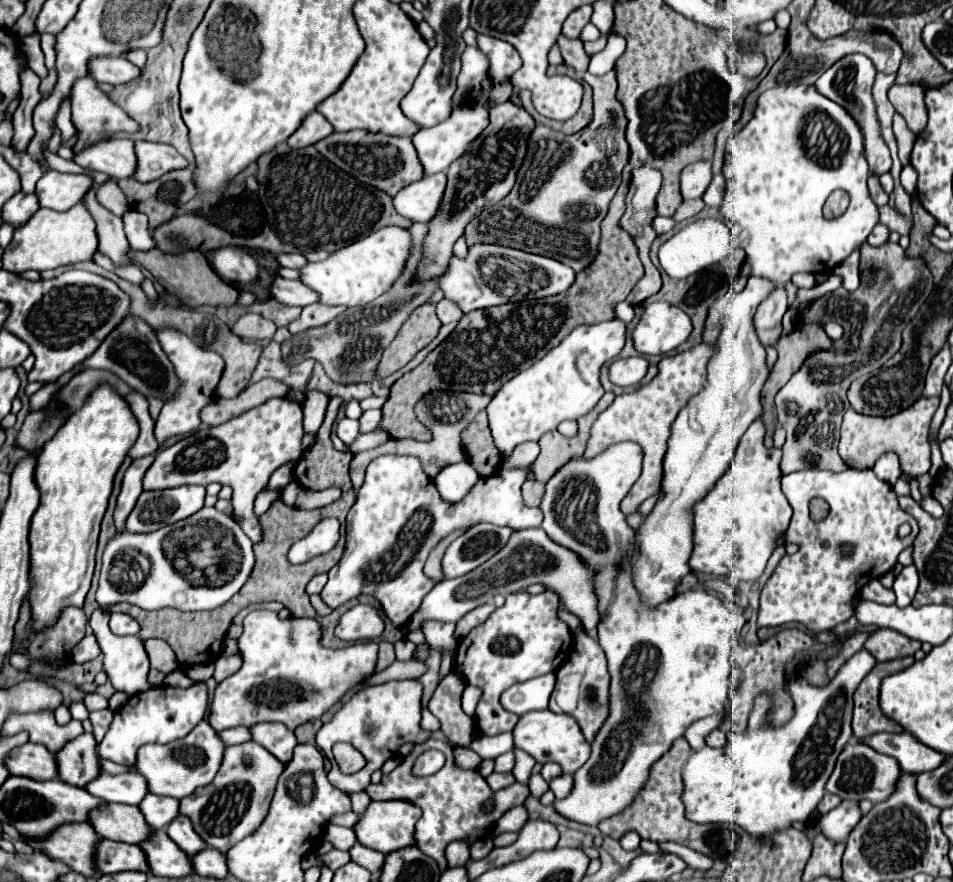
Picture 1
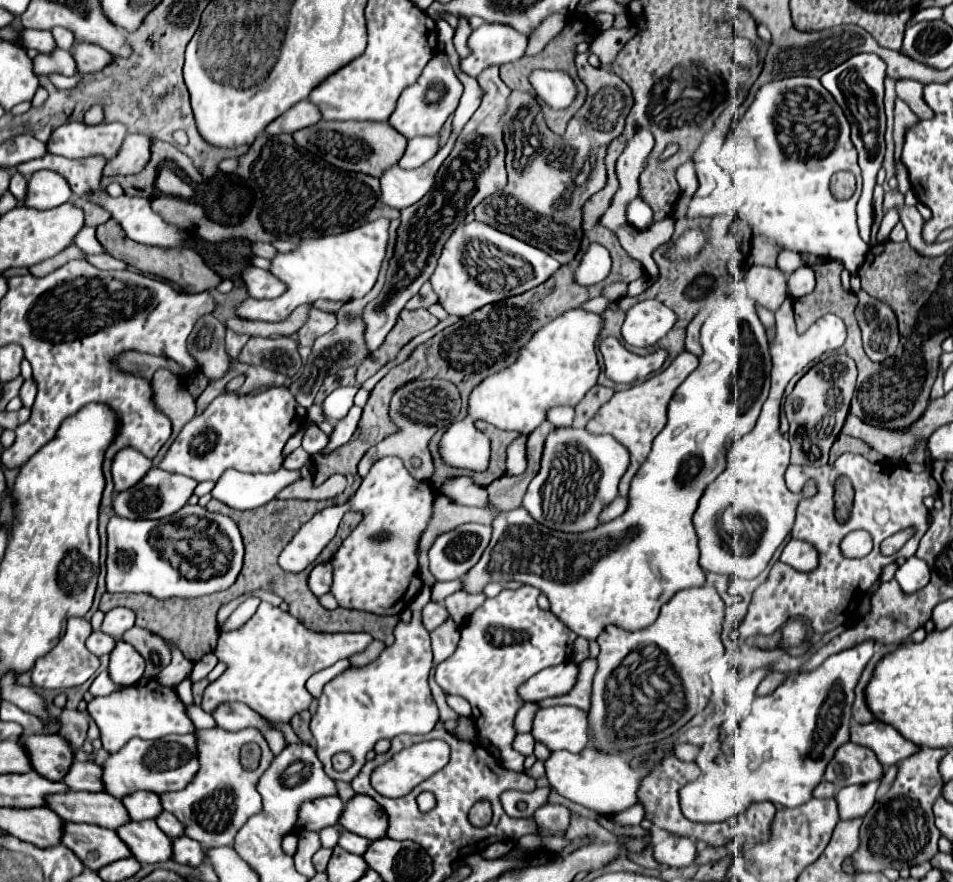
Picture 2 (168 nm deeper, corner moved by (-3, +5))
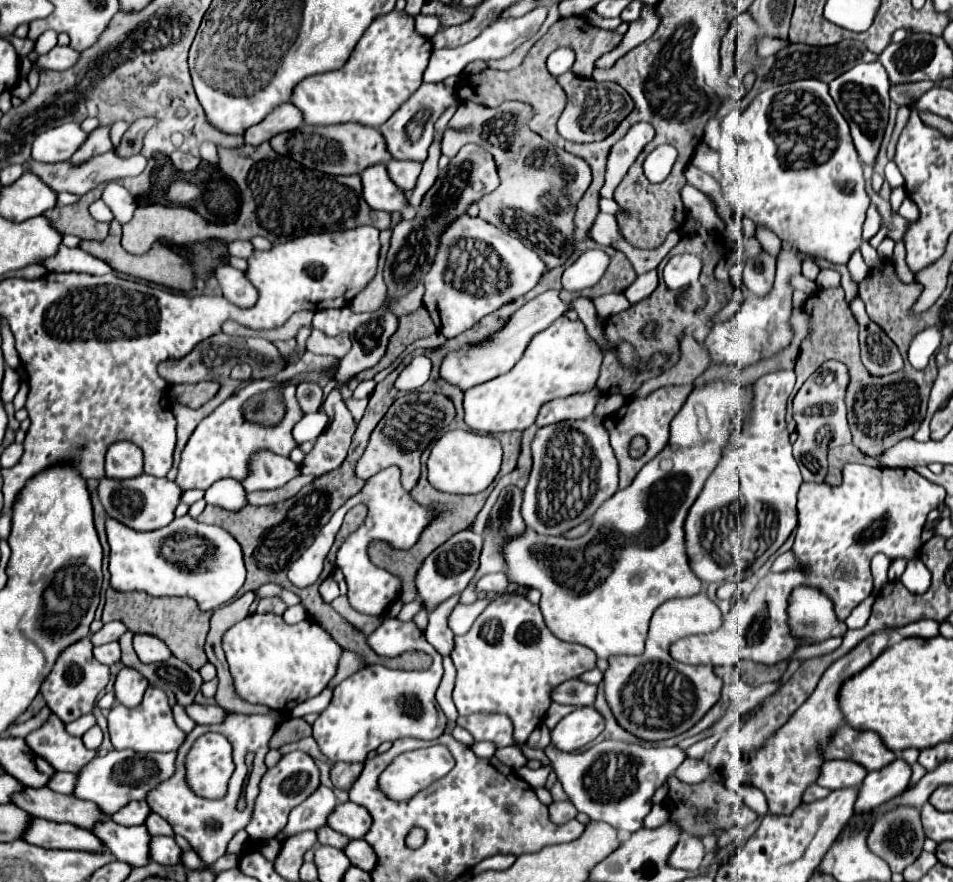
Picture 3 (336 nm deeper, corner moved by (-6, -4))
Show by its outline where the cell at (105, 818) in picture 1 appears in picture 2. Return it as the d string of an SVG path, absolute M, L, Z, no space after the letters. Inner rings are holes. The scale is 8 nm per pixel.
M67 792L51 798L51 810L55 810L65 822L95 824L101 828L117 830L131 822L131 816L123 802L107 792Z

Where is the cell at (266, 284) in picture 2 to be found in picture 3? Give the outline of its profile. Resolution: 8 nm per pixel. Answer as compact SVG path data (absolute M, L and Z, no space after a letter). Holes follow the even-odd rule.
M218 265L214 269L214 277L222 289L222 295L240 305L240 307L252 307L258 299L258 291L254 291L254 287L250 287L250 281L246 279L246 275L230 265Z

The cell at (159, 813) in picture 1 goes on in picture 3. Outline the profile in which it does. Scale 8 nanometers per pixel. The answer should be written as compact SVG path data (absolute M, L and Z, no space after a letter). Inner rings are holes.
M134 801L122 807L118 813L112 815L112 821L118 825L142 825L146 821L146 815L150 813L150 807L146 801Z

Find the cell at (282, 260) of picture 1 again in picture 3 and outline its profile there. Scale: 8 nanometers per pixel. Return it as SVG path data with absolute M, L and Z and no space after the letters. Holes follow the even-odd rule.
M232 241L232 243L228 243L226 245L228 247L228 253L230 255L236 255L236 257L244 257L244 259L248 259L250 255L252 255L252 251L254 251L254 247L252 247L252 243L250 241Z

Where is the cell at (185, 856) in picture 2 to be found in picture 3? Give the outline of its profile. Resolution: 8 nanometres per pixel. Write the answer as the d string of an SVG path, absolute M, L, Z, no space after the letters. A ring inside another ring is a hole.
M156 835L150 841L150 859L160 865L176 865L180 863L182 849L176 845L174 837Z

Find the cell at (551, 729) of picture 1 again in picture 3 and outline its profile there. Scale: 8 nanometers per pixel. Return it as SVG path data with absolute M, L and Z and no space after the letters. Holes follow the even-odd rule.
M578 707L552 729L552 745L574 751L594 741L604 731L604 717L594 707Z

